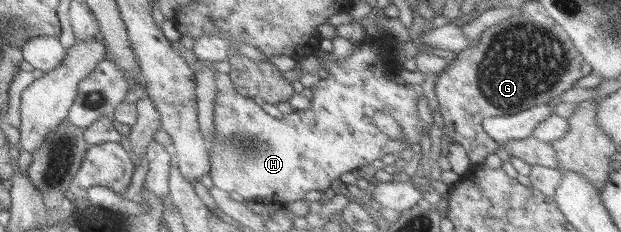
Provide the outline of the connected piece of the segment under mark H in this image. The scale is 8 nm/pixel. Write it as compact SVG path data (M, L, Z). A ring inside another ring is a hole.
M366 34L366 38L358 44L354 44L354 50L352 54L349 54L345 58L335 58L335 60L328 60L332 52L318 52L316 58L321 63L322 68L330 73L330 77L326 79L321 79L318 83L311 87L312 100L309 109L301 112L291 112L286 114L281 119L276 119L270 116L264 111L262 104L256 103L252 98L242 96L234 90L235 86L232 83L229 74L217 73L214 76L214 81L216 81L216 100L214 100L214 138L210 140L211 145L210 150L210 171L209 175L214 183L214 187L218 188L220 191L226 192L228 195L238 195L245 201L254 200L255 198L271 198L274 202L280 203L283 207L286 207L289 203L303 200L306 193L310 191L324 191L330 188L339 177L348 172L357 173L361 167L367 165L372 165L375 160L381 160L382 157L386 155L399 155L401 152L406 150L406 148L412 146L412 144L420 144L424 132L427 132L428 125L420 119L417 111L417 98L419 94L419 89L413 86L404 86L396 83L392 80L393 75L398 74L395 71L395 66L397 64L397 57L389 52L389 46L391 45L391 38L386 34L378 34L378 36L370 36ZM377 110L382 110L385 114L389 114L398 122L402 127L404 133L403 138L393 140L388 135L384 134L380 129L378 129L374 123L374 114Z

